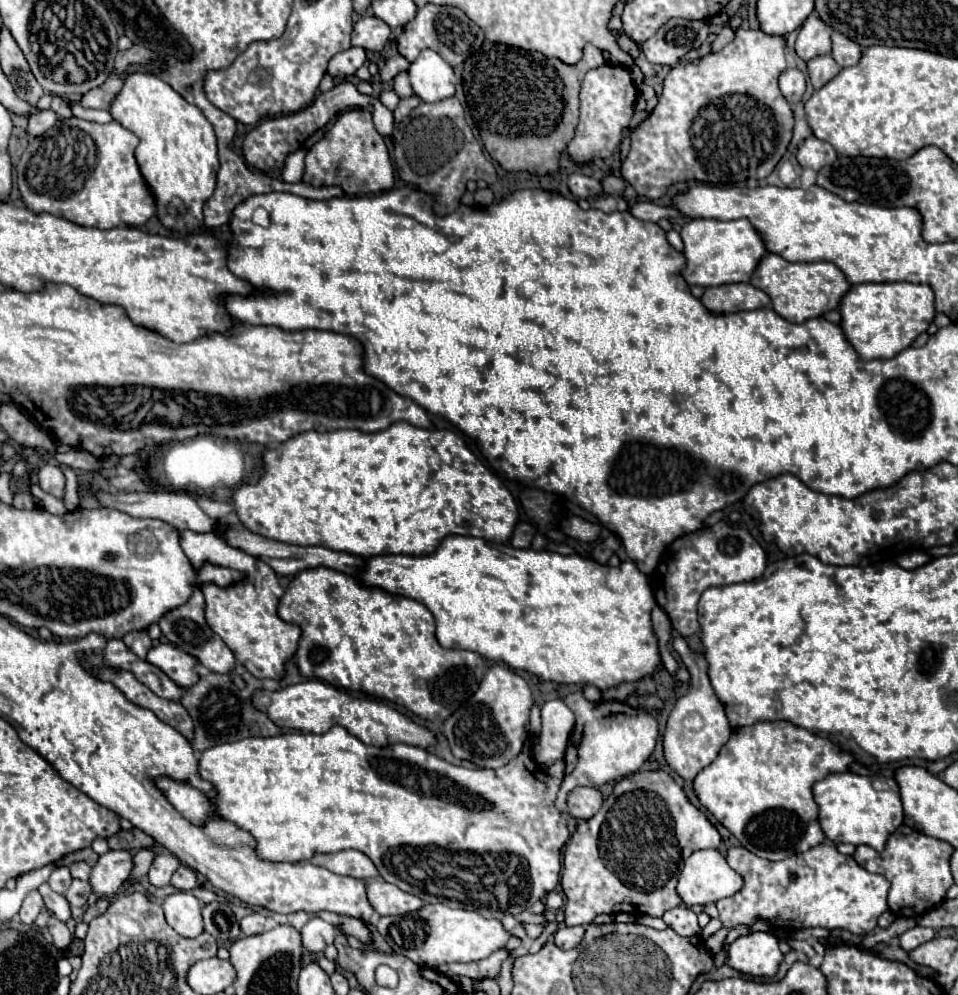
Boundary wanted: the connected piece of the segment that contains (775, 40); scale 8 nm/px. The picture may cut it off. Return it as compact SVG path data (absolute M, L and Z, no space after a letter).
M737 29L735 39L719 53L709 53L699 63L673 67L665 77L657 107L631 133L631 149L621 165L623 179L627 179L637 195L647 199L663 197L679 181L733 187L749 179L765 179L783 157L793 131L791 105L777 85L785 69L785 39L767 35L761 29Z

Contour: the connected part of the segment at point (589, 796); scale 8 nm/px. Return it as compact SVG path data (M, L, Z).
M577 787L569 795L569 815L575 819L591 819L603 805L603 793L597 787Z

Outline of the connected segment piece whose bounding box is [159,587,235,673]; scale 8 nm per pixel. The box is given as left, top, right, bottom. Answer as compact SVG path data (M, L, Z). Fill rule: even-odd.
M195 587L191 597L187 599L187 603L171 609L169 613L165 613L159 619L159 627L163 631L163 635L169 639L169 643L173 643L175 647L191 653L193 657L199 659L199 663L203 667L207 667L213 673L229 673L235 667L235 657L231 653L231 649L209 629L207 621L205 621L205 601L203 601L203 593Z

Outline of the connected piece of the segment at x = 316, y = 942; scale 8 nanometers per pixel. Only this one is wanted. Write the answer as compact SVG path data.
M313 917L303 929L301 929L301 937L303 937L303 947L307 951L323 951L329 943L333 943L337 931L331 923L323 921L321 917Z

